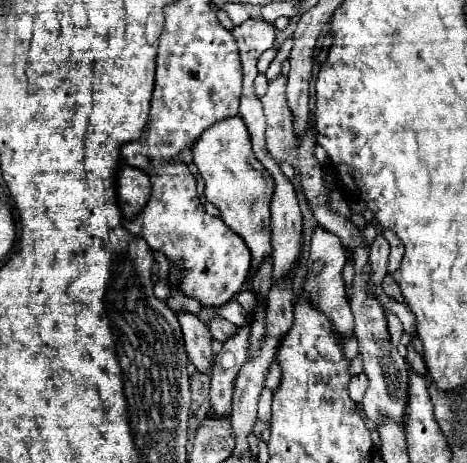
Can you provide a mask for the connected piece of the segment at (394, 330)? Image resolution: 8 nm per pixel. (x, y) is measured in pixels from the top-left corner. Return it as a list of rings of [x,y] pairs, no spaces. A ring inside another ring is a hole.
[[[387,315],[387,329],[389,329],[389,335],[391,335],[391,343],[397,347],[399,339],[401,339],[401,333],[403,333],[401,321],[395,315]]]

